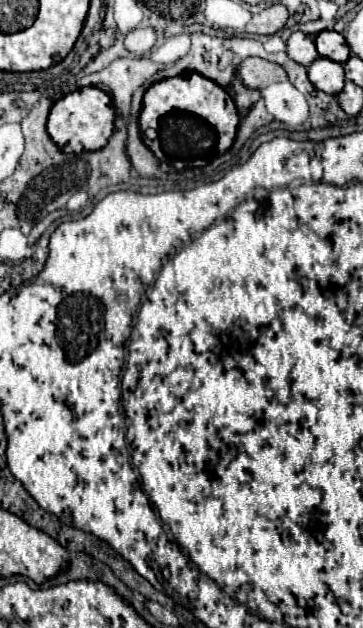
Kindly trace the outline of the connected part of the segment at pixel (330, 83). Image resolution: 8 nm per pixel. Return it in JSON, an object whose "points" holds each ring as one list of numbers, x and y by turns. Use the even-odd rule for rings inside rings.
{"points":[[317,58,309,68,309,82,327,94,339,94,343,90,345,84,345,72,343,72,343,64,339,62,331,62,327,58]]}

